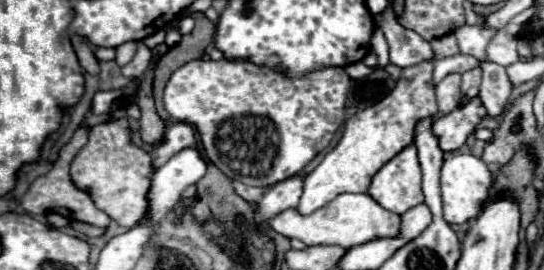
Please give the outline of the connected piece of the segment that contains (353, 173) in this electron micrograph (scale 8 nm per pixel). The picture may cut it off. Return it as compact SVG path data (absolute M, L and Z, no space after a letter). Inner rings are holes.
M424 61L414 67L406 67L400 81L382 101L374 103L352 115L344 123L344 133L340 143L320 161L320 165L308 173L304 181L304 193L300 197L298 211L308 215L342 193L366 193L372 177L380 171L398 151L406 149L414 139L414 127L422 117L434 115L438 111L434 87L430 85L434 61Z

